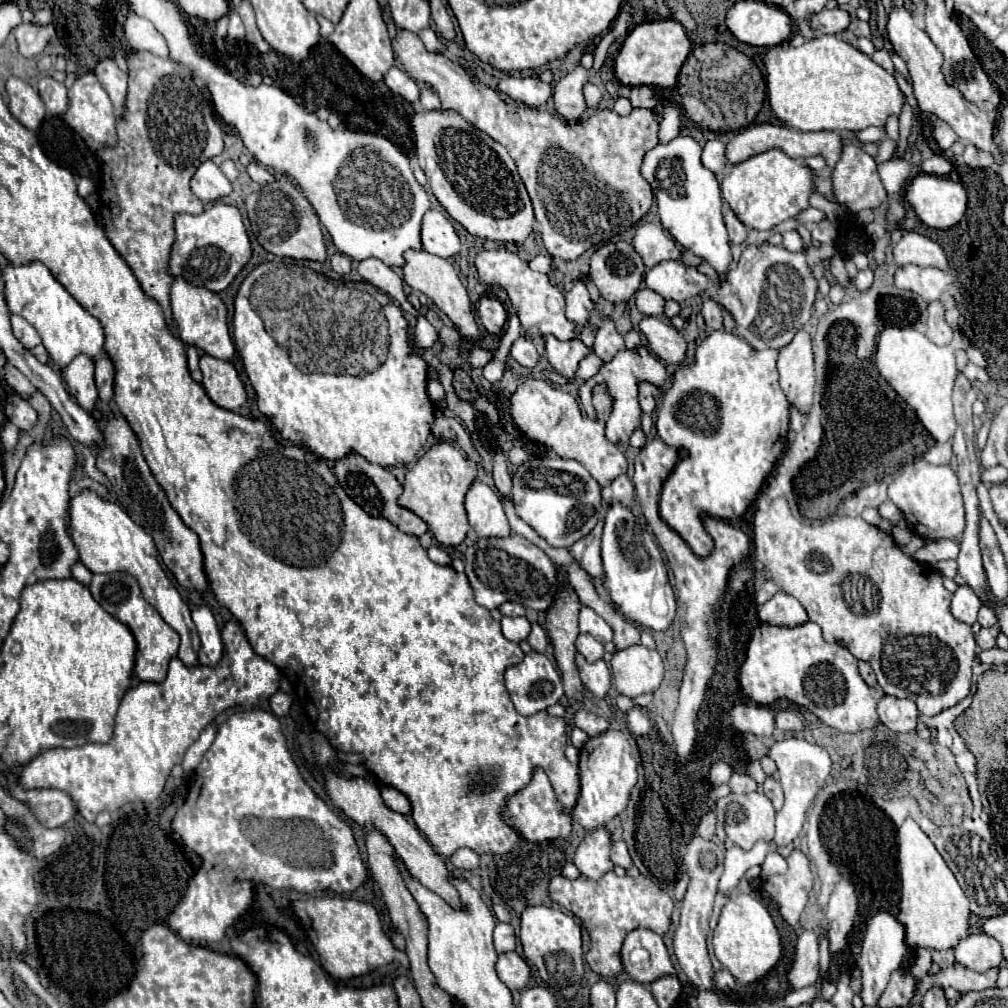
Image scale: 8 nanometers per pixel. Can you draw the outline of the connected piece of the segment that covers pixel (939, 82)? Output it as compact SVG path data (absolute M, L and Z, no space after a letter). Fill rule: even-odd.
M893 5L889 11L889 21L887 21L887 31L889 31L889 39L897 51L897 55L907 63L911 81L913 81L913 93L915 99L919 103L919 109L923 113L931 113L937 115L939 119L947 121L953 131L965 139L965 143L971 143L983 151L989 151L995 155L995 159L999 161L1001 153L999 147L995 143L995 127L993 123L987 119L987 113L981 111L975 103L969 103L955 87L945 83L945 77L941 73L941 63L943 63L943 55L939 53L939 49L933 45L933 41L929 39L929 35L917 27L913 15L901 7L901 5Z

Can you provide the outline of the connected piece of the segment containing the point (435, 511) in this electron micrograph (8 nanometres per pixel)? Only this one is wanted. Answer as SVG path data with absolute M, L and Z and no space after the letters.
M437 441L423 457L417 459L413 467L409 467L403 481L403 493L399 495L397 503L419 515L443 547L455 547L465 539L469 531L463 499L475 479L477 465L453 443Z

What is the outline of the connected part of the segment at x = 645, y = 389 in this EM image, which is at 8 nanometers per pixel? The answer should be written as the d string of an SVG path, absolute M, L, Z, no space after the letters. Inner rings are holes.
M641 381L637 387L639 387L639 405L647 415L651 415L657 405L657 387L645 381Z

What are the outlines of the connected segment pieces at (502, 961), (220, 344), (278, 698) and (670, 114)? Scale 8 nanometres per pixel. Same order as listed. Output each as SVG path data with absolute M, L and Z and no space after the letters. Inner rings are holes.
M513 951L501 953L497 961L497 975L511 991L521 991L531 979L531 967L521 955Z
M175 277L171 285L171 311L173 311L173 319L179 327L179 337L183 343L195 345L211 357L217 357L229 363L233 361L235 345L227 329L227 309L217 293L211 293L205 287L193 287L185 279Z
M277 691L273 697L271 697L271 709L273 709L273 713L277 715L277 717L283 717L283 715L287 715L289 713L289 709L291 709L291 703L295 701L295 697L293 695L289 695L289 693L283 693L283 691Z
M665 103L665 113L663 113L663 121L659 125L659 143L669 143L671 139L675 139L679 135L679 109L675 103Z

